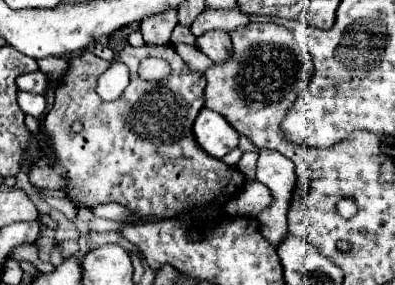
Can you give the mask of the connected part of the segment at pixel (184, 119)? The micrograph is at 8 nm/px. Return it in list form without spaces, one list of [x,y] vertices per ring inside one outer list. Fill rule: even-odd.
[[[126,45],[122,51],[116,53],[116,59],[130,67],[130,85],[124,89],[122,97],[116,101],[102,101],[96,93],[98,77],[108,69],[108,61],[84,51],[74,57],[60,77],[56,87],[56,99],[42,123],[42,131],[50,141],[52,157],[42,153],[34,159],[28,179],[38,189],[62,189],[74,201],[76,209],[84,207],[90,209],[100,203],[120,203],[126,207],[134,217],[156,217],[156,219],[170,219],[174,217],[184,205],[208,205],[218,203],[224,205],[232,195],[242,191],[244,177],[236,167],[228,167],[224,161],[210,157],[200,145],[196,145],[192,125],[204,107],[204,87],[206,79],[202,73],[190,71],[182,57],[176,53],[172,45],[142,45],[132,47]],[[144,57],[160,57],[170,63],[172,73],[162,81],[144,81],[138,75],[138,65]],[[74,121],[82,123],[82,131],[70,131]]]

